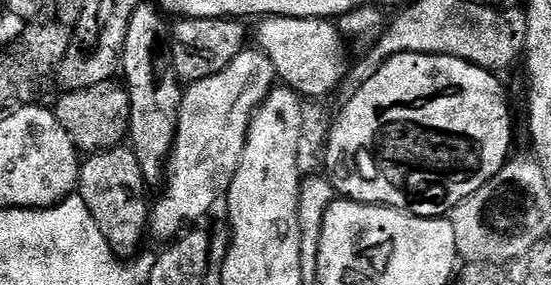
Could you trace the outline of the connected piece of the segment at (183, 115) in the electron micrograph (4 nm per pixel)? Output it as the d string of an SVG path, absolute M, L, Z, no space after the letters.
M244 48L216 75L190 83L184 89L175 147L165 174L167 198L159 198L156 202L154 199L150 207L150 237L174 239L187 226L186 222L198 223L195 222L198 218L214 211L231 186L231 175L239 167L251 117L276 82L277 75L269 56L258 48Z

